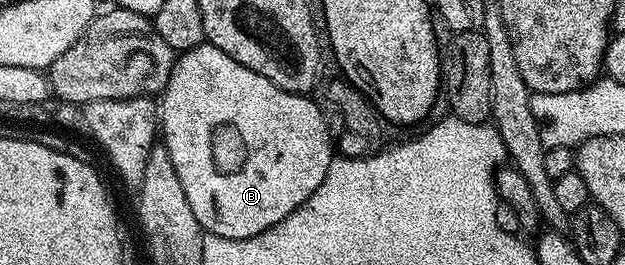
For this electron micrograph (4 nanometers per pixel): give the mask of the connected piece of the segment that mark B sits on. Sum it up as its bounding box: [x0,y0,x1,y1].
[160,42,336,240]

